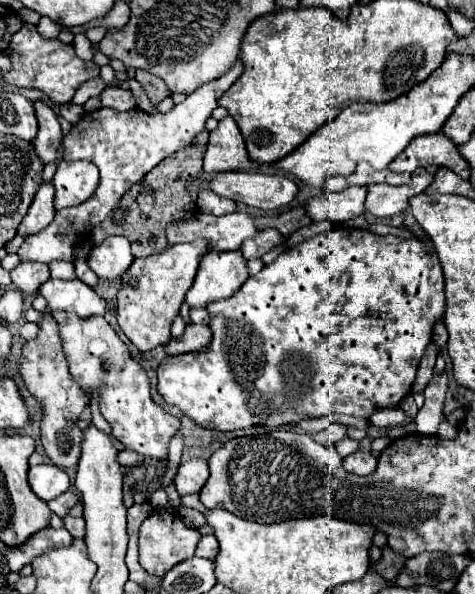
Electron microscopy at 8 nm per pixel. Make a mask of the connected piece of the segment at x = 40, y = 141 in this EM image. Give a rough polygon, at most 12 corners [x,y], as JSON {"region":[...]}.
{"region":[[34,102],[38,134],[32,140],[44,164],[60,160],[62,128],[52,108]]}

